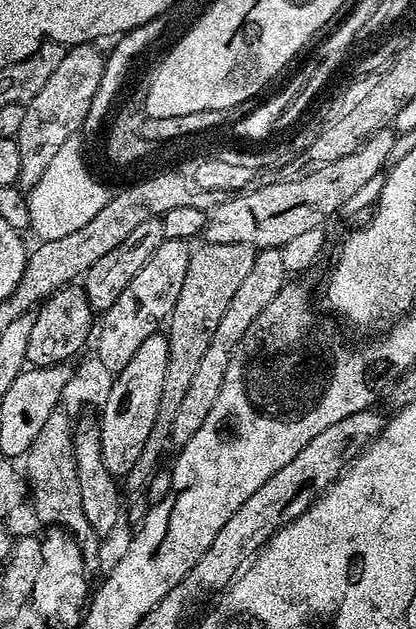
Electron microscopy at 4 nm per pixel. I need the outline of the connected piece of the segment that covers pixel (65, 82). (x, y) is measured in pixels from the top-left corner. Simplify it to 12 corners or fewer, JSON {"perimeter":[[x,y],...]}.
{"perimeter":[[72,45],[26,104],[24,190],[82,130],[107,57]]}

